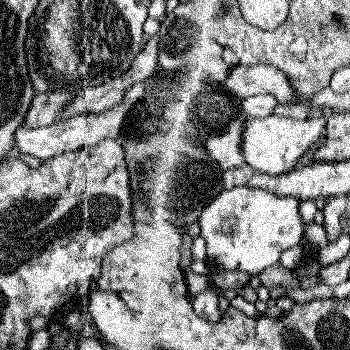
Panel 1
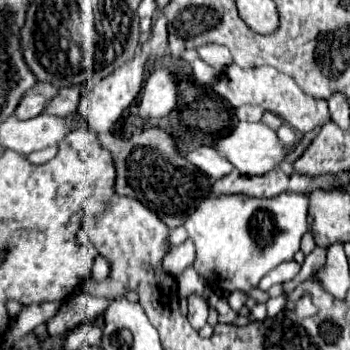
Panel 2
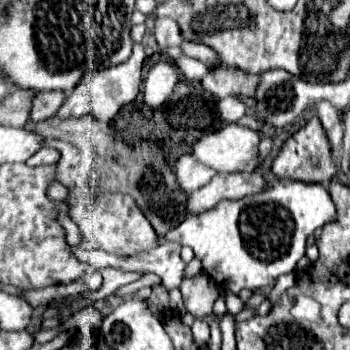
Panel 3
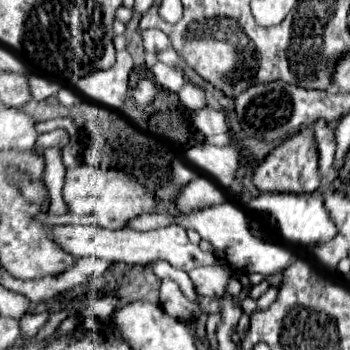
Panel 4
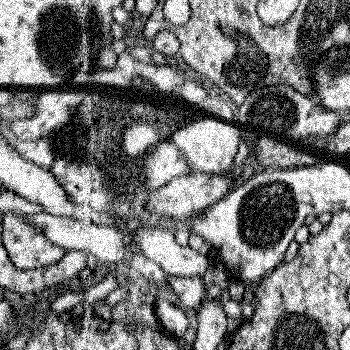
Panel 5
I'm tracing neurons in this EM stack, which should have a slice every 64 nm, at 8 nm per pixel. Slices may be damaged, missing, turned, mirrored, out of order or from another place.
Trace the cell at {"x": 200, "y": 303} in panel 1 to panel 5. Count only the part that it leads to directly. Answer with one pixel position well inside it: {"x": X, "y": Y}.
{"x": 192, "y": 292}

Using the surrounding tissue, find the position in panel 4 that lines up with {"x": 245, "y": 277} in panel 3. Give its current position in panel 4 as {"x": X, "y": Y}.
{"x": 260, "y": 261}

